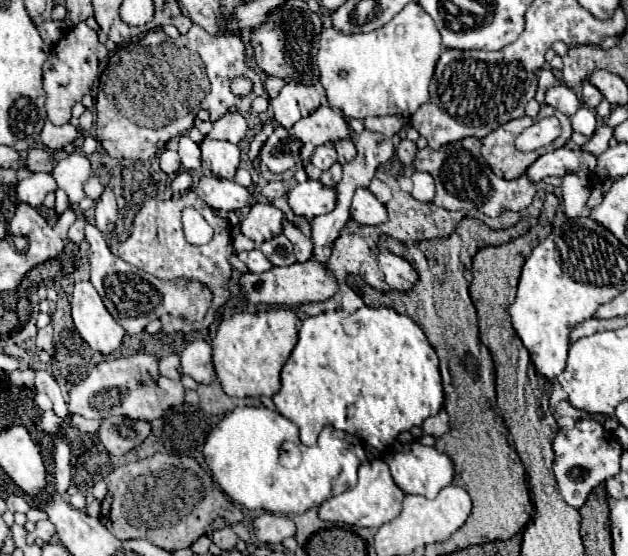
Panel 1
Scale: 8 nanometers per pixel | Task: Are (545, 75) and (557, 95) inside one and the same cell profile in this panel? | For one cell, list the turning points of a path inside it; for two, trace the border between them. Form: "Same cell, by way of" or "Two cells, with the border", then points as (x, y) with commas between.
Two cells, with the border (545, 103), (546, 92), (548, 91), (548, 89), (555, 85)

